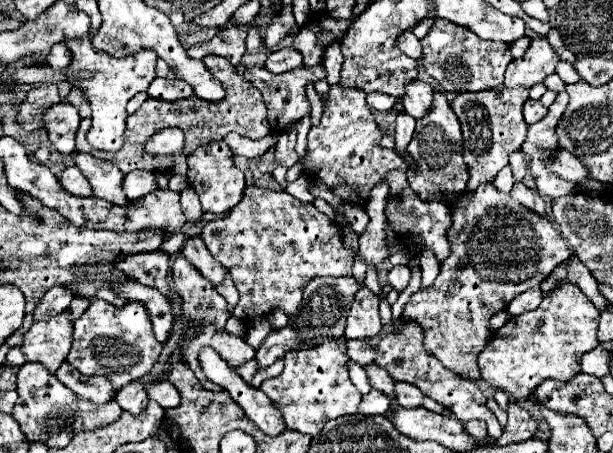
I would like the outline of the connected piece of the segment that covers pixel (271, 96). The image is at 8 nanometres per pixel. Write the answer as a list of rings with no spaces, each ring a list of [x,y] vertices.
[[[315,66],[315,68],[295,68],[295,70],[289,70],[289,72],[283,72],[283,74],[271,74],[267,68],[247,68],[245,70],[245,80],[249,80],[255,88],[261,90],[263,94],[263,100],[267,104],[267,120],[271,124],[271,130],[275,134],[281,134],[285,132],[285,128],[289,128],[289,124],[295,124],[299,122],[301,118],[309,116],[311,114],[311,104],[307,100],[307,84],[315,84],[317,80],[325,80],[327,78],[327,72],[323,66]]]

